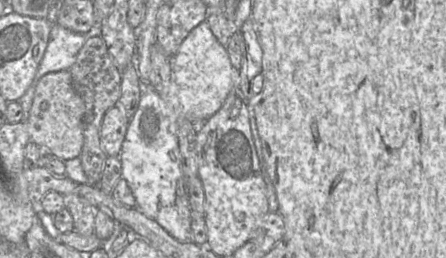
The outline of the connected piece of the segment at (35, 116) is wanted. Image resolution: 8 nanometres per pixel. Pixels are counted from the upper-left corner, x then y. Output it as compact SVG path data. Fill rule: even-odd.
M62 70L47 73L37 83L32 106L25 121L30 141L62 161L77 158L81 154L84 140L84 114L85 105L73 87L70 72Z

